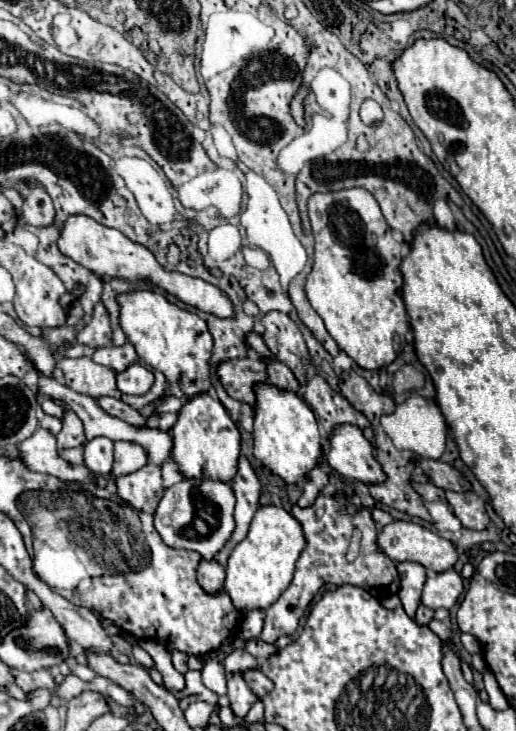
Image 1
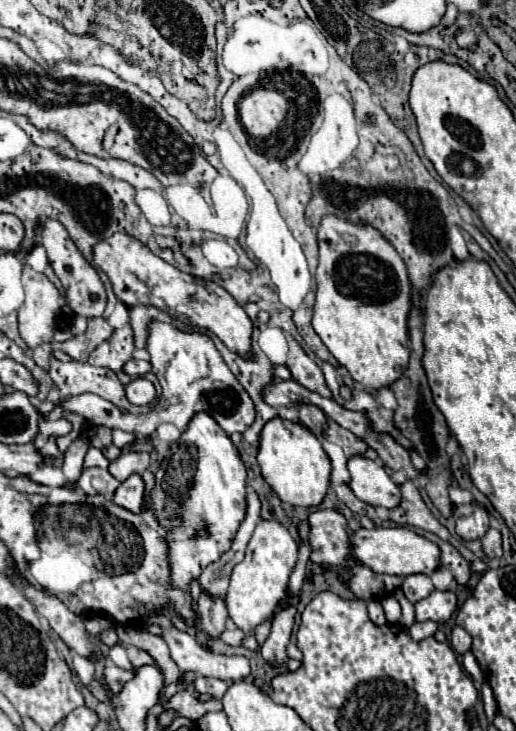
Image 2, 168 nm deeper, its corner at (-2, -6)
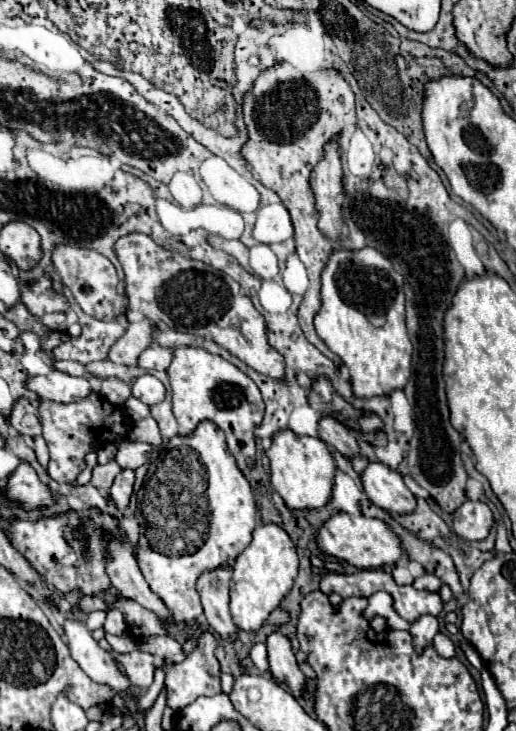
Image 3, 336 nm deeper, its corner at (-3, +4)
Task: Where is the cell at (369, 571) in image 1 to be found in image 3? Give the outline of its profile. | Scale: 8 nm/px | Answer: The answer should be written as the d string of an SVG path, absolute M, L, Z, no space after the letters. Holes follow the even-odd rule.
M273 632L267 638L267 652L269 652L269 666L271 666L273 678L279 682L285 682L291 688L291 694L295 698L301 698L309 690L309 682L297 666L289 640L283 634Z

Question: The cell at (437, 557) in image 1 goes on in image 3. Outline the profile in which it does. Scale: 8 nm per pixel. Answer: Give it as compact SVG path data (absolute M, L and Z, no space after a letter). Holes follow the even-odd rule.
M345 512L333 514L315 532L315 542L317 542L317 548L325 556L337 558L337 560L341 560L349 566L355 566L355 568L383 568L387 564L399 562L399 558L403 556L401 542L391 532L391 528L377 518L367 518L363 514L359 514L359 516L351 516L351 514L345 514Z

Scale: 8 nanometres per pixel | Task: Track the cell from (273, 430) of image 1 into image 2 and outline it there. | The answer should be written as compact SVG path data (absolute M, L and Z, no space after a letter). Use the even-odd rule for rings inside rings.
M278 416L268 420L260 432L258 464L264 480L272 486L280 500L292 506L318 506L330 486L330 460L320 440L300 422Z

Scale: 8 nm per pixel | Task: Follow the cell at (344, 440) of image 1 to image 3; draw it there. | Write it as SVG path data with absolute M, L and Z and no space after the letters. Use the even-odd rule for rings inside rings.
M369 464L361 476L365 494L371 502L389 514L413 514L417 498L405 486L403 476L385 464Z

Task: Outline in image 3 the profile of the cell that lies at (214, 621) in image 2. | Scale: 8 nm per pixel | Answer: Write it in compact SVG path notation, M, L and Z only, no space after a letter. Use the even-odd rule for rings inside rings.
M203 632L199 636L197 648L175 666L169 666L165 676L165 690L167 690L167 704L177 712L187 704L195 702L199 696L215 696L221 694L221 666L215 658L215 636L211 632Z

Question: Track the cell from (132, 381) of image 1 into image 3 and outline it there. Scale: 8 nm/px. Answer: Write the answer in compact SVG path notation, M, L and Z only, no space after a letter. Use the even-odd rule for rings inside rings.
M141 376L133 382L133 396L147 406L155 406L165 400L165 386L155 376Z

